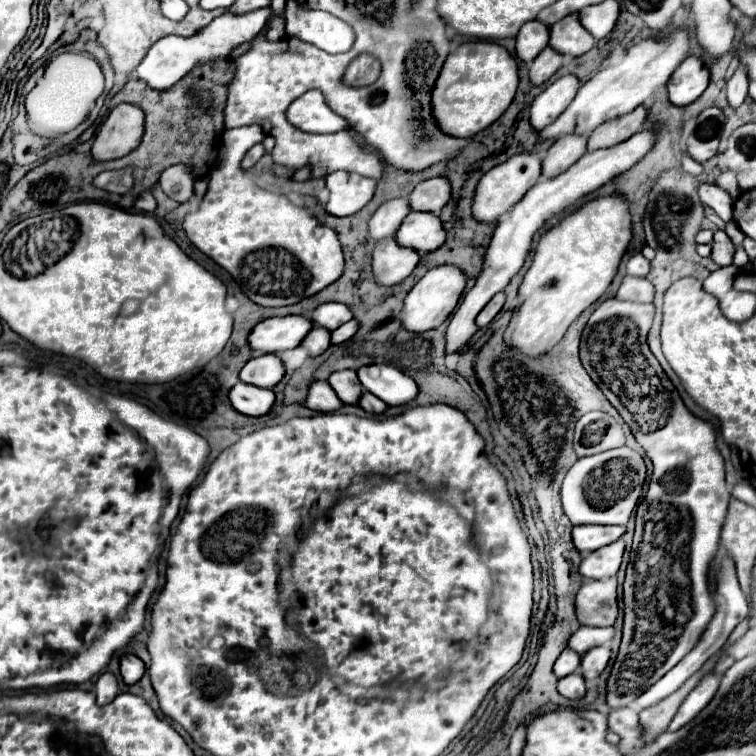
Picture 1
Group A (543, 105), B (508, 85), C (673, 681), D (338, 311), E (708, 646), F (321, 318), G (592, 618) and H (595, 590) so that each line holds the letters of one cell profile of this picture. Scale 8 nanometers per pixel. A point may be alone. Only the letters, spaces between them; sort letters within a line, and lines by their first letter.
A
B
C E
D F
G H

